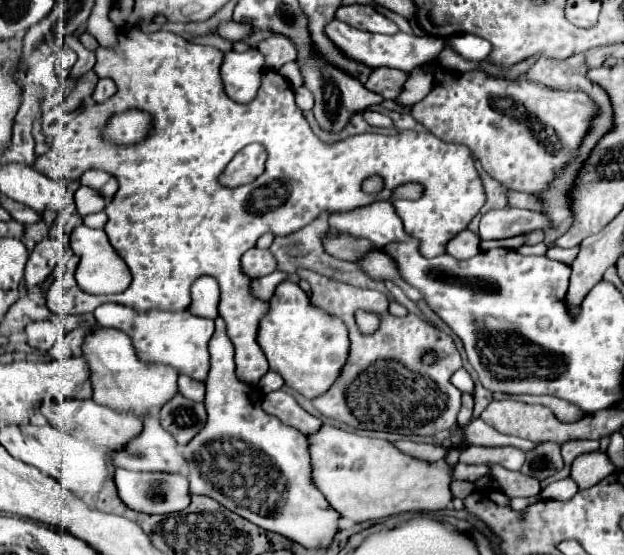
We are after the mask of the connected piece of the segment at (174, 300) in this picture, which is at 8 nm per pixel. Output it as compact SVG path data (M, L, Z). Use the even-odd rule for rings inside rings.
M128 31L118 33L118 47L106 49L98 47L96 51L96 67L98 77L108 77L116 83L118 93L102 105L84 107L64 129L60 137L56 137L54 147L36 159L36 169L52 179L78 179L88 169L102 169L114 175L120 183L114 199L106 205L108 223L104 231L110 239L114 251L124 259L124 263L132 271L132 285L118 295L90 295L84 293L78 283L74 283L76 263L70 263L66 273L62 273L46 293L46 305L58 315L82 315L92 313L98 305L114 301L138 311L148 309L164 309L164 311L182 311L190 305L190 287L202 277L210 275L220 285L220 317L226 321L228 337L236 347L236 377L248 385L258 385L260 377L268 373L268 361L256 341L258 323L270 309L268 301L252 295L250 277L242 273L240 257L246 249L254 247L258 237L264 233L272 233L274 237L286 237L310 221L314 221L322 211L352 211L362 205L370 205L378 199L390 199L394 189L404 183L420 183L424 187L422 197L416 201L394 201L398 215L404 221L404 227L410 235L422 241L420 253L424 257L438 257L446 253L446 245L460 231L468 227L468 223L478 215L482 205L486 203L486 191L482 187L482 179L478 171L474 171L474 159L470 157L468 147L450 145L440 141L430 132L404 130L394 135L364 133L348 137L336 145L324 145L312 133L308 121L294 101L294 93L290 83L276 71L268 71L262 77L262 87L252 103L242 105L228 99L220 65L224 53L216 47L188 43L180 35L170 31ZM122 109L142 109L152 117L152 127L148 135L132 145L116 145L104 139L106 121L122 113ZM246 143L262 143L268 151L266 171L248 185L230 189L220 185L218 177L226 169L228 161L236 155L236 151L244 149ZM378 175L384 181L384 189L376 193L364 193L362 181Z

